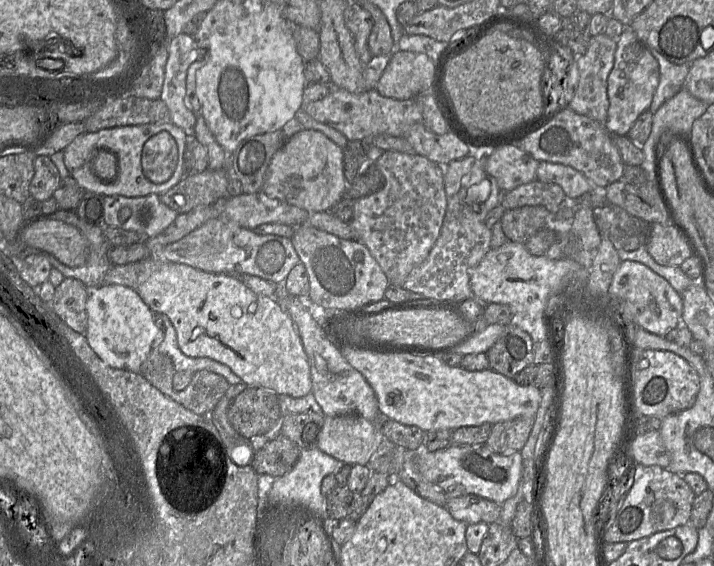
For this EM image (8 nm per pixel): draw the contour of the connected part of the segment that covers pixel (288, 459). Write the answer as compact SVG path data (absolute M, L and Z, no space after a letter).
M280 434L255 452L251 466L258 475L282 476L294 467L301 451L295 442Z

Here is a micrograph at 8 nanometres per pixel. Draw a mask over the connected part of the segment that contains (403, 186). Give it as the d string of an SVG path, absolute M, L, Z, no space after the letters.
M392 150L385 151L375 163L382 173L383 189L355 200L353 217L349 224L355 237L353 240L367 246L390 284L403 286L409 273L428 257L440 236L447 208L444 167L418 154L408 155Z

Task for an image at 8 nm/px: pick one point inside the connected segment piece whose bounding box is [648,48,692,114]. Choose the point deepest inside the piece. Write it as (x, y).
(672, 77)

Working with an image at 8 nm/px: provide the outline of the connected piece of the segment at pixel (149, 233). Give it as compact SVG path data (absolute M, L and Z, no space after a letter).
M159 195L103 196L104 226L134 231L150 238L164 231L178 213L161 202Z

